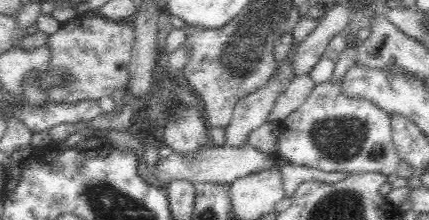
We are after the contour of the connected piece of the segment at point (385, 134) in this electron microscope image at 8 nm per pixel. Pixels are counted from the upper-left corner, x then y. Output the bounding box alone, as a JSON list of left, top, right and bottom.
[278,82,402,178]

